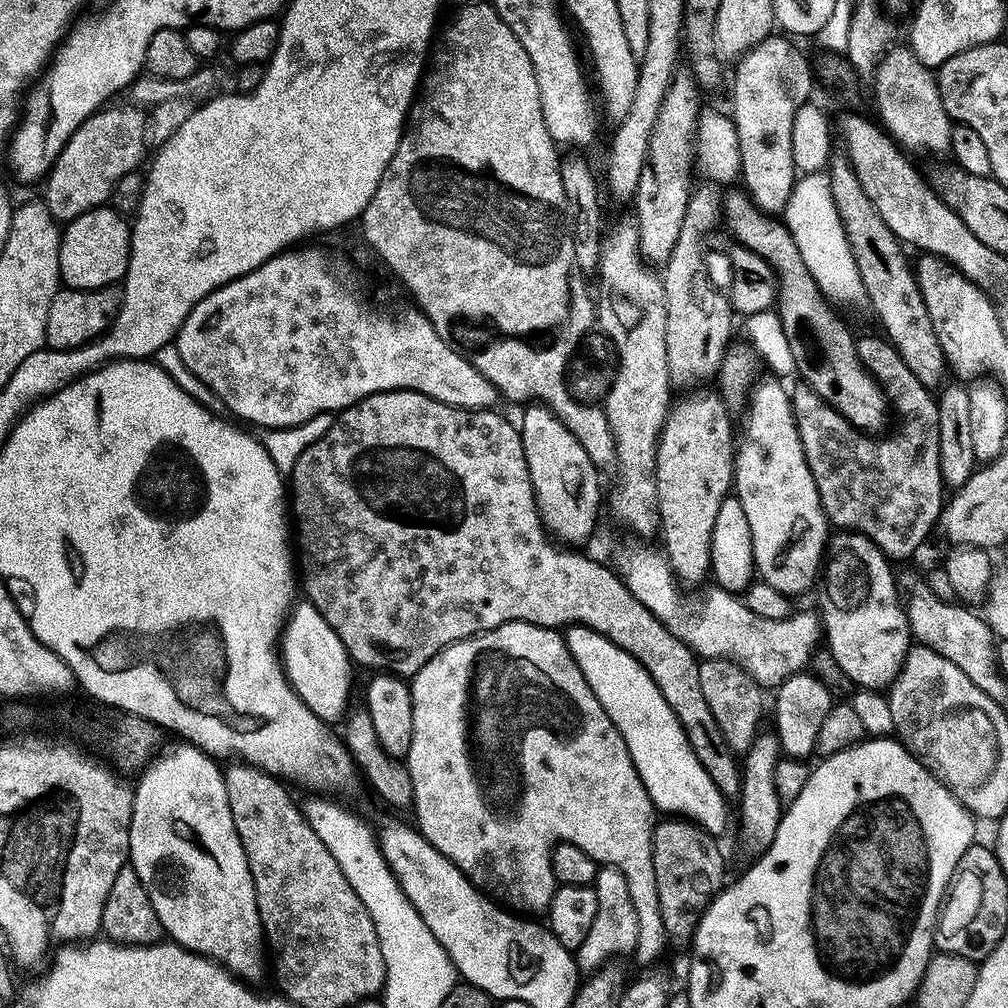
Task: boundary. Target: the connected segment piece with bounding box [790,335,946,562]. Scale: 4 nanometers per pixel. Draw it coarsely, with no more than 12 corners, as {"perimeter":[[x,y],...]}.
{"perimeter":[[887,339],[856,354],[900,429],[869,438],[803,382],[829,525],[912,558],[946,500],[937,397]]}

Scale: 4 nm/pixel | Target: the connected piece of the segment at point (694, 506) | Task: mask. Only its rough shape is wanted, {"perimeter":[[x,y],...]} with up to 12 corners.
{"perimeter":[[719,395],[671,405],[656,444],[663,555],[681,585],[712,570],[734,484]]}

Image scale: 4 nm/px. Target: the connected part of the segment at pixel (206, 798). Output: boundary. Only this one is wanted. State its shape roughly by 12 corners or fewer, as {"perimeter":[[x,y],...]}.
{"perimeter":[[187,742],[134,784],[129,861],[165,933],[266,972],[221,765]]}

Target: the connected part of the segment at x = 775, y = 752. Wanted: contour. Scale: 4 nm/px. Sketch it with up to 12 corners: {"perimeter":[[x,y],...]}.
{"perimeter":[[775,731],[742,756],[740,848],[764,855],[780,825]]}

